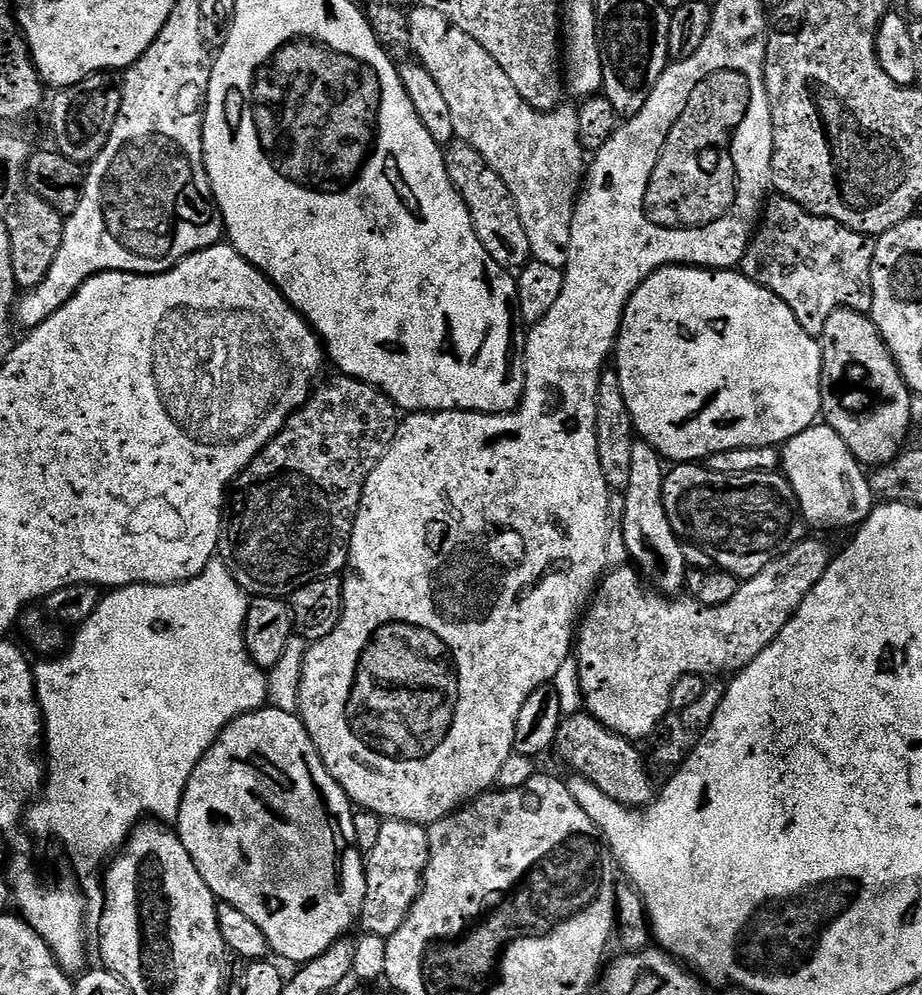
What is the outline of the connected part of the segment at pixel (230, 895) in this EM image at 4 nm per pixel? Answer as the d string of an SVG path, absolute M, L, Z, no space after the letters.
M265 706L242 714L237 720L231 720L214 742L214 746L210 746L210 750L206 750L206 754L198 762L186 786L186 794L178 802L178 808L180 817L177 818L176 824L174 823L175 831L182 846L186 846L190 858L194 858L194 866L198 874L202 874L206 886L210 886L217 901L242 910L242 914L246 914L246 918L250 918L250 922L254 922L254 926L258 926L258 930L266 934L269 949L273 953L277 952L281 961L293 960L293 965L296 966L310 963L314 958L326 954L326 950L330 950L337 940L348 934L352 924L354 928L359 921L360 911L366 902L368 875L365 872L365 853L361 852L356 841L354 805L342 790L342 786L338 786L330 770L326 770L306 726L297 713Z

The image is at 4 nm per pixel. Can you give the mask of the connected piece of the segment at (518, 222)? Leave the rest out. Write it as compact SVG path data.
M460 142L447 153L450 182L460 191L460 196L472 215L472 225L490 258L498 262L498 266L509 270L519 270L532 259L530 238L526 238L526 226L522 226L522 218L518 214L518 206L502 178L498 178L498 170L466 143Z

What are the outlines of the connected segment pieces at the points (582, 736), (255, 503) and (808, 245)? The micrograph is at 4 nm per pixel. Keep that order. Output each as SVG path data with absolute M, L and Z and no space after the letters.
M579 710L573 716L565 715L560 722L560 729L556 735L554 752L560 755L560 760L566 767L576 767L575 771L579 775L585 776L606 798L614 798L614 802L625 804L628 808L643 808L652 803L654 799L654 788L652 792L653 777L650 775L650 769L646 763L642 752L639 752L637 745L628 740L625 736L619 736L614 730L602 726L595 718L588 715L587 711Z
M350 376L337 377L333 384L321 383L313 391L312 397L285 422L284 429L234 481L218 556L249 597L284 598L306 586L306 582L340 576L348 567L348 551L364 487L374 466L390 450L402 416L385 392Z
M776 194L765 203L762 219L756 229L756 235L748 243L748 249L738 268L755 284L761 284L770 290L798 318L806 334L819 338L826 326L826 318L839 308L853 308L859 312L871 313L872 310L872 259L874 244L861 232L850 230L825 216L815 216L807 212L798 202Z

